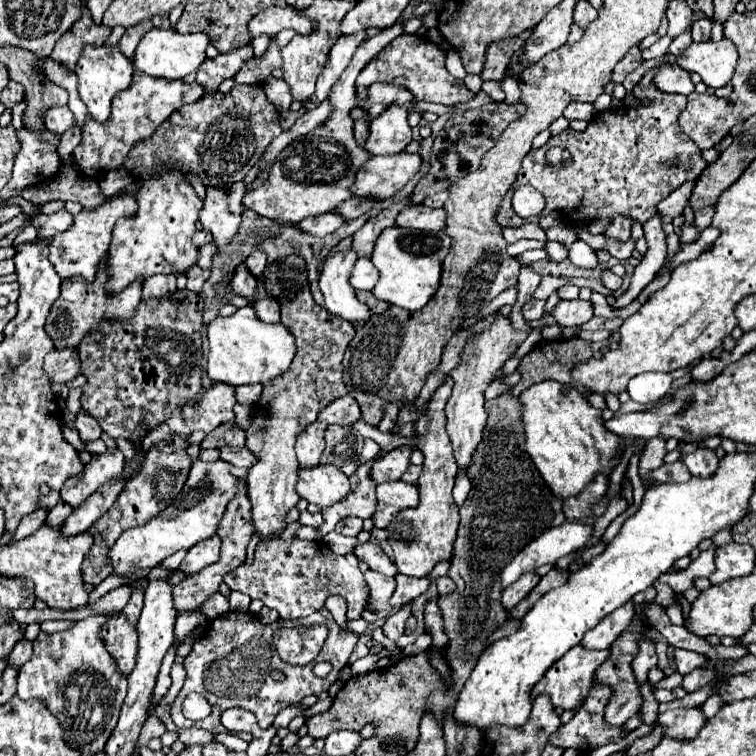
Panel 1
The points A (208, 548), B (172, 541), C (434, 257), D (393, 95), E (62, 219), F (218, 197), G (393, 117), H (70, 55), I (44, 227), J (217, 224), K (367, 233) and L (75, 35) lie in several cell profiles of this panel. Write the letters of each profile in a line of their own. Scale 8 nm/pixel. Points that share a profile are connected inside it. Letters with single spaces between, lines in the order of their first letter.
A
B
C
D
E I
F J
G
H L
K

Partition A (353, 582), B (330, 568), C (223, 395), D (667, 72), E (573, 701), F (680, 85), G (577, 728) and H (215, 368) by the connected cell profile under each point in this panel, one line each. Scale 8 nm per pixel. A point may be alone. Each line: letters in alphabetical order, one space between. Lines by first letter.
A B
C
D F
E
G
H

